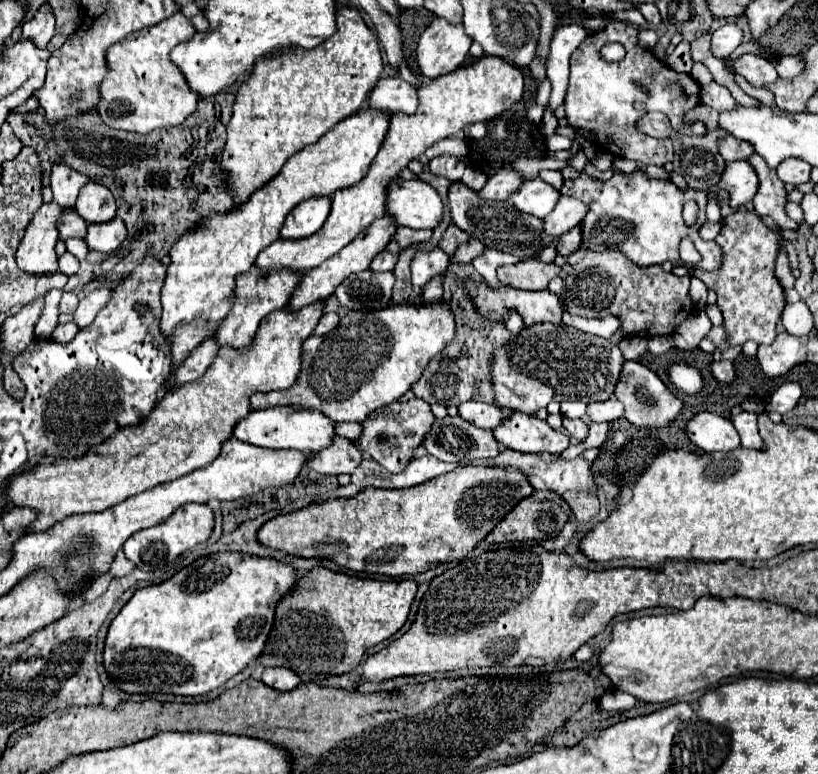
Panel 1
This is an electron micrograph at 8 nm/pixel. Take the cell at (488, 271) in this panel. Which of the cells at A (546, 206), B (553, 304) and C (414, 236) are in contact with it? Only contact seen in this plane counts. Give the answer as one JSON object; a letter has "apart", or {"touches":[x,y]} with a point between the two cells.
{"A":"apart","B":{"touches":[490,283]},"C":"apart"}

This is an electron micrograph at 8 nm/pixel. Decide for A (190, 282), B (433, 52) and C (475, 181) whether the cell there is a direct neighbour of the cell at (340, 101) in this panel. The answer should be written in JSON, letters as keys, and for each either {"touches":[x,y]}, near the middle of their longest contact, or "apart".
{"A":{"touches":[293,155]},"B":"apart","C":"apart"}

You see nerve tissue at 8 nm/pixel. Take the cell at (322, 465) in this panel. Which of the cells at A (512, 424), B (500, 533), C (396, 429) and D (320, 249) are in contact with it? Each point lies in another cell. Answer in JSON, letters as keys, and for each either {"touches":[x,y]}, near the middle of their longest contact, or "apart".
{"A":"apart","B":"apart","C":{"touches":[359,448]},"D":"apart"}

